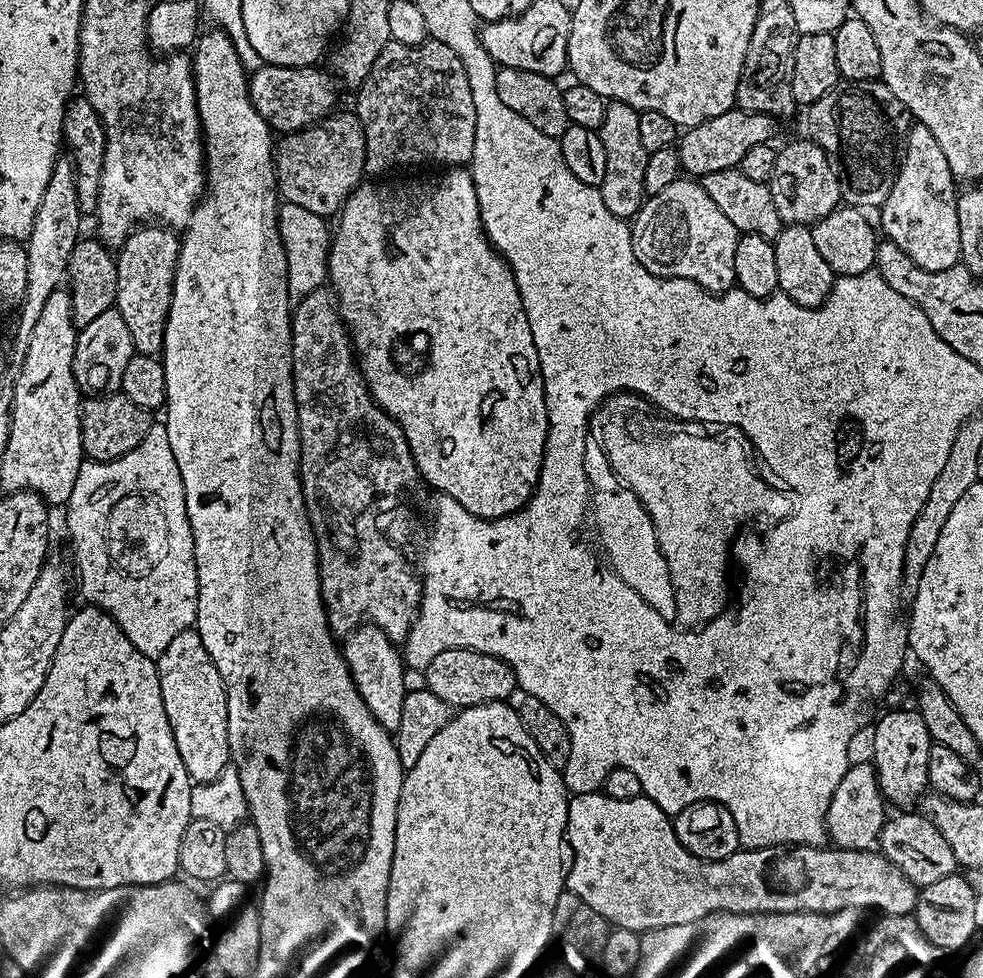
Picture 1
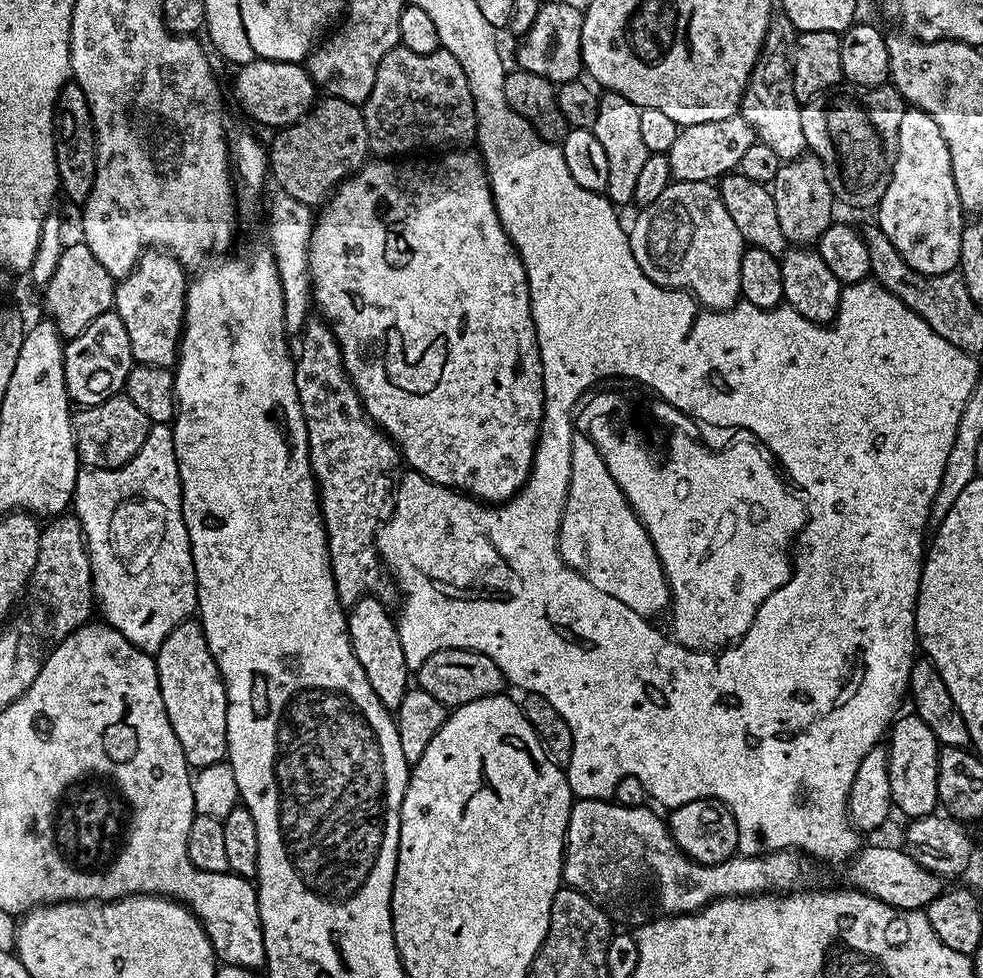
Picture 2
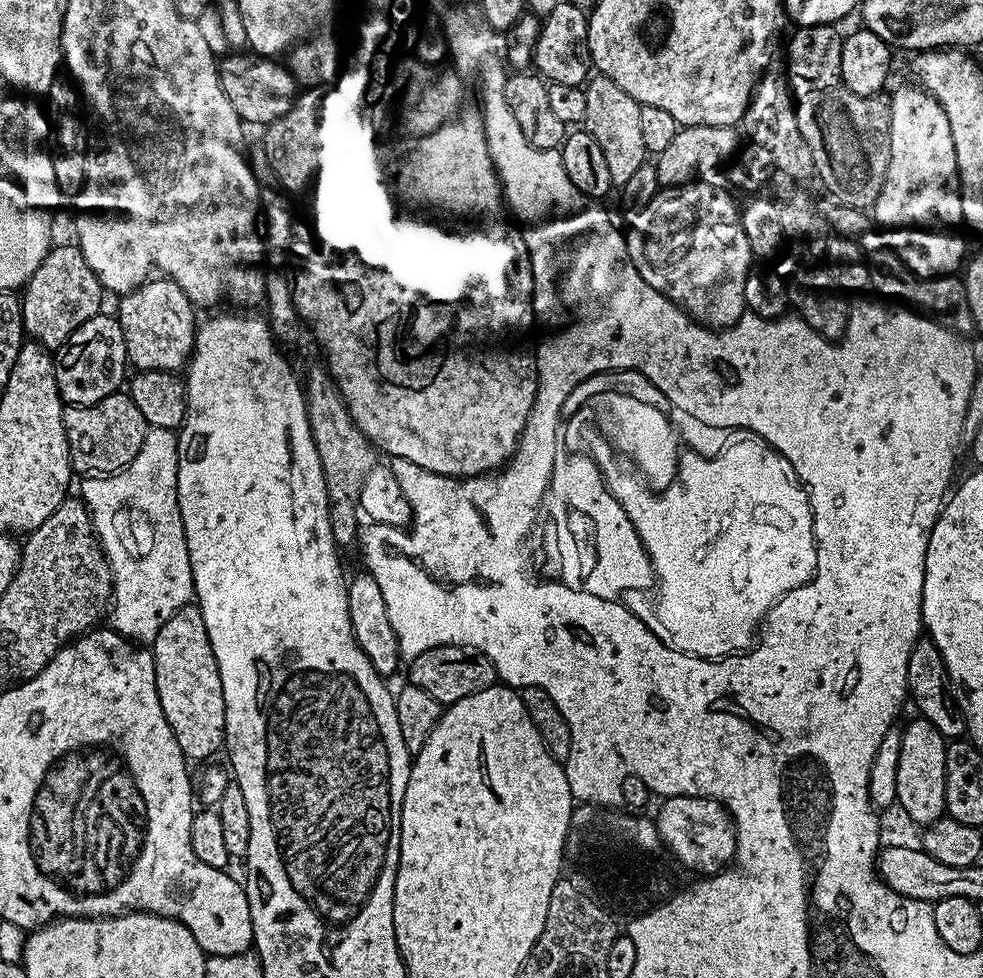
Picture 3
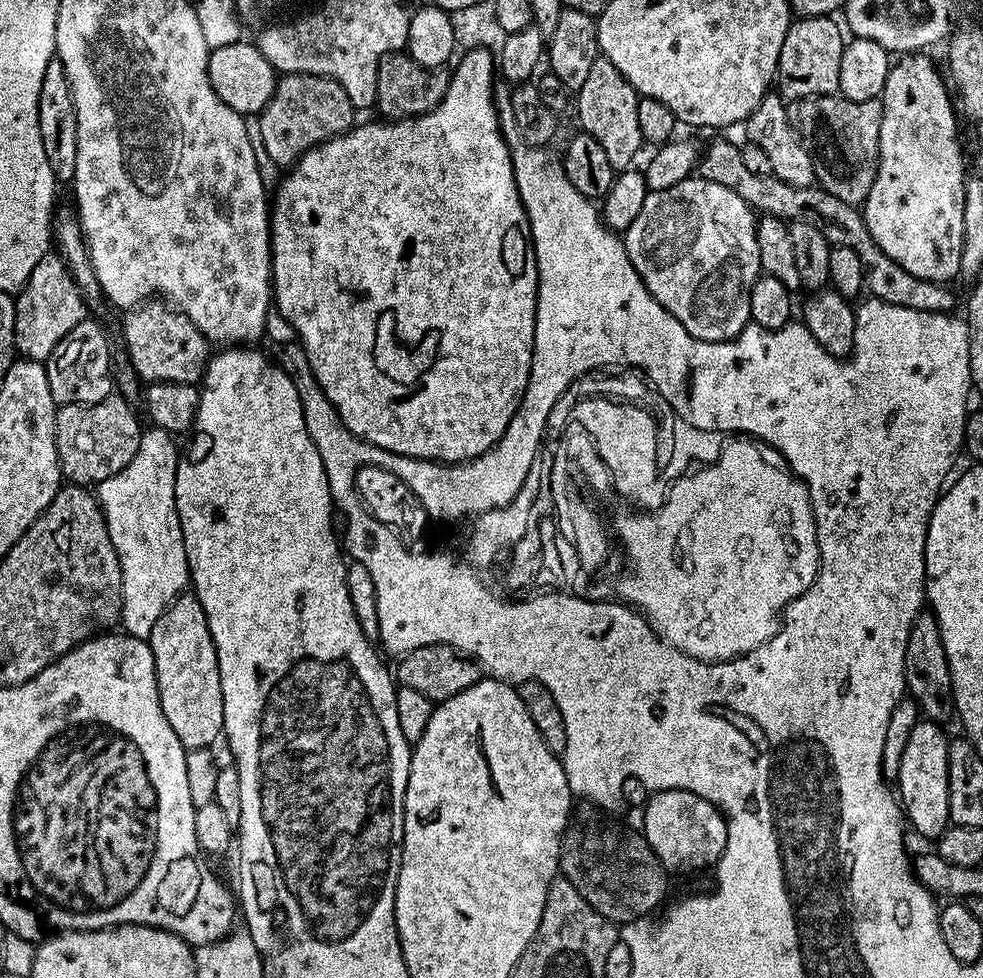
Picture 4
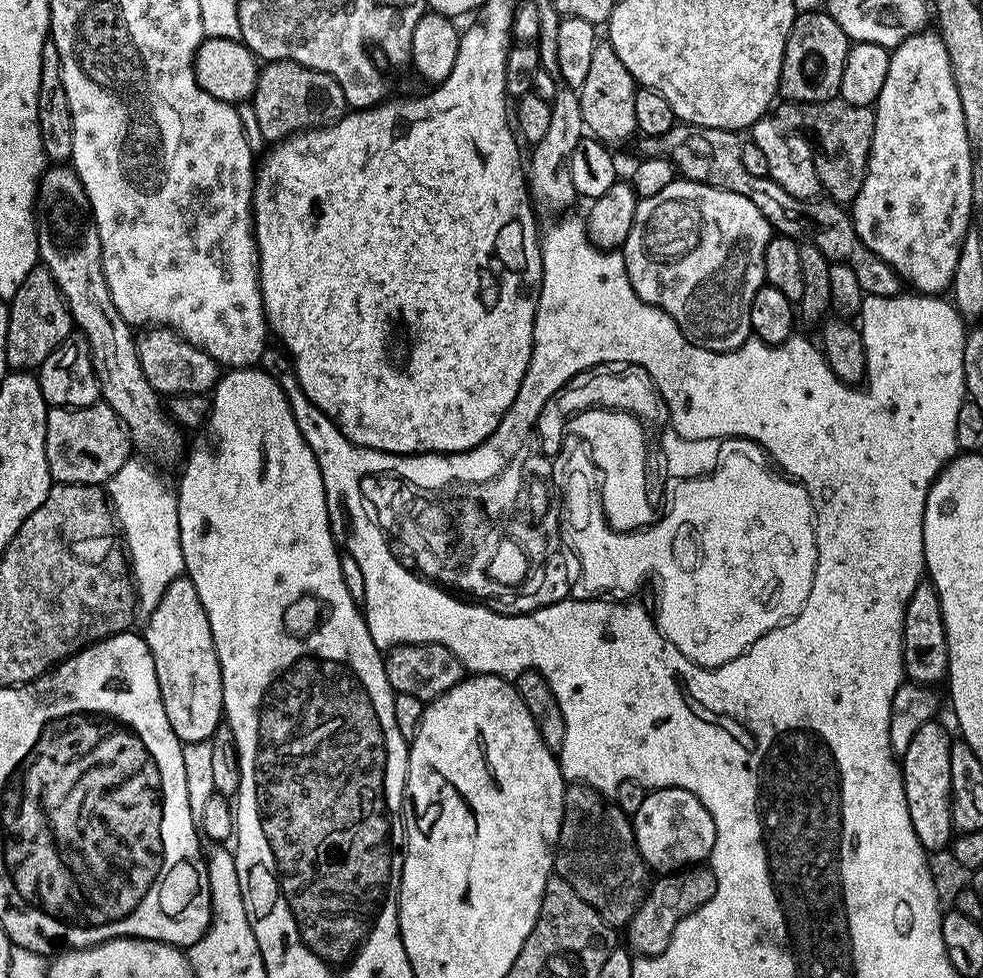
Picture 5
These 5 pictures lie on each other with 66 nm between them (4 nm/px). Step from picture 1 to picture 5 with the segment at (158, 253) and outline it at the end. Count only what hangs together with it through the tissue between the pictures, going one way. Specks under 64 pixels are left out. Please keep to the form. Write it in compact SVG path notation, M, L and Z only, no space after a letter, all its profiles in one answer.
M152 326L136 336L136 353L148 381L161 397L208 394L215 389L222 375L221 365L210 354L194 346L185 336L167 326Z

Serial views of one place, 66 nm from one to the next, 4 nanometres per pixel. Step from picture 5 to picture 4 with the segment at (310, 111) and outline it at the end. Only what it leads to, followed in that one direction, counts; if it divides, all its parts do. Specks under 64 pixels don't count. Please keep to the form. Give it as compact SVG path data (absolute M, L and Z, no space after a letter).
M301 72L281 75L276 81L276 89L267 106L263 112L259 113L263 145L278 167L282 170L287 169L295 165L298 157L308 149L349 131L354 124L352 115L354 115L354 109L346 90L336 80L331 80L329 76L307 76Z

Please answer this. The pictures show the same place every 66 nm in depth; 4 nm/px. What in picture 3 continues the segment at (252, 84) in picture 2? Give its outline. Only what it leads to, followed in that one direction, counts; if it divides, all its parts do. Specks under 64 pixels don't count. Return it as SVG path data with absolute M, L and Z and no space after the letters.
M259 54L247 55L228 56L219 61L218 73L222 90L226 92L226 98L230 98L230 106L234 106L241 120L266 126L271 120L288 111L297 93L298 84L287 67L280 65L279 68L275 59Z

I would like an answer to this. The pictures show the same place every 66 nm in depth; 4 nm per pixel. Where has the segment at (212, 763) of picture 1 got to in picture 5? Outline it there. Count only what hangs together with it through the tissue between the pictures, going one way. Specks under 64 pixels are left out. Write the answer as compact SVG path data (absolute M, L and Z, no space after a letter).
M184 574L170 582L170 586L166 586L166 594L162 594L162 602L154 606L154 610L146 617L145 624L148 625L142 629L142 635L154 658L154 674L158 674L162 706L166 706L166 718L170 718L174 734L184 744L211 740L216 728L225 719L222 674L214 646L214 634L210 630L210 618L206 618L206 610L202 606L202 598L198 598L194 582Z

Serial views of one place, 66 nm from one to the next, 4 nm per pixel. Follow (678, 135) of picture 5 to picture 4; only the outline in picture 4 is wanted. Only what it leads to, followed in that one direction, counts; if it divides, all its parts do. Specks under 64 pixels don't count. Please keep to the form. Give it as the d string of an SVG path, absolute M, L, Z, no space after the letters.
M716 140L702 152L698 160L698 172L703 179L718 182L718 186L734 190L738 198L742 198L757 213L793 222L792 220L800 220L809 212L820 227L819 235L829 245L849 248L854 250L854 254L858 254L864 271L864 286L871 299L923 312L943 312L949 307L947 304L951 302L952 296L947 292L949 290L947 287L931 284L922 278L914 278L914 274L902 270L902 266L898 266L898 262L894 262L894 258L887 256L874 242L874 238L870 238L861 209L834 198L834 194L830 194L825 188L819 186L795 188L774 175L758 178L758 174L750 174L750 170L742 166L739 147L735 143L732 145L728 140Z

